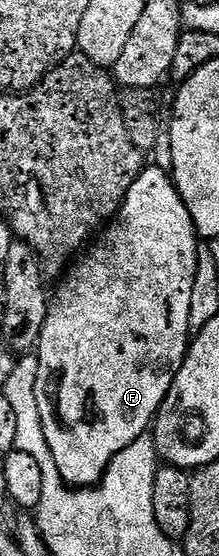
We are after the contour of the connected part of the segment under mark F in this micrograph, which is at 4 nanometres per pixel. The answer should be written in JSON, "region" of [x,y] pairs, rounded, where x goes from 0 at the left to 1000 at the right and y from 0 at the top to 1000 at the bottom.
{"region":[[[708,299],[662,300],[612,327],[612,335],[594,335],[594,349],[575,349],[562,371],[548,372],[507,401],[470,412],[452,430],[306,484],[301,495],[288,498],[292,513],[279,514],[260,532],[251,527],[219,556],[219,570],[192,586],[174,621],[183,656],[164,689],[174,745],[192,745],[192,773],[210,781],[228,817],[265,838],[265,853],[288,860],[297,871],[338,878],[416,878],[452,871],[511,826],[557,809],[575,809],[575,802],[594,802],[594,795],[662,782],[699,768],[740,723],[758,716],[813,665],[831,665],[831,651],[858,640],[868,599],[881,595],[868,586],[868,534],[886,529],[886,493],[900,486],[904,426],[886,399],[868,392],[868,378],[849,378],[772,311]]]}

